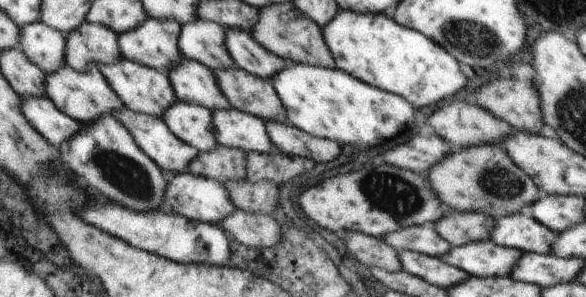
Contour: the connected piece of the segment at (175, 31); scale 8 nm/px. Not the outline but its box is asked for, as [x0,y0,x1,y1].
[120,17,186,73]

